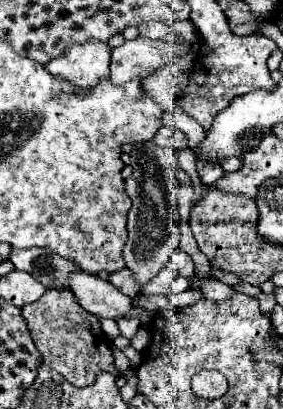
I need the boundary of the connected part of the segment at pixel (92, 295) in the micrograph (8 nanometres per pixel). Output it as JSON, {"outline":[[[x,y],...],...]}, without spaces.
{"outline":[[[81,269],[69,275],[67,287],[75,293],[79,305],[97,317],[119,319],[131,309],[131,299],[127,295],[123,295],[109,281],[103,281],[97,275],[89,275]]]}

